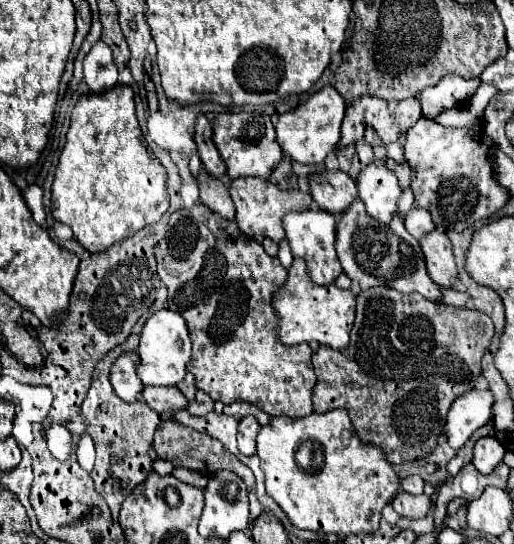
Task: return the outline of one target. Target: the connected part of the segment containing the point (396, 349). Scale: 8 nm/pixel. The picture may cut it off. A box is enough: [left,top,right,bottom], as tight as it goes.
[313,287,493,463]

